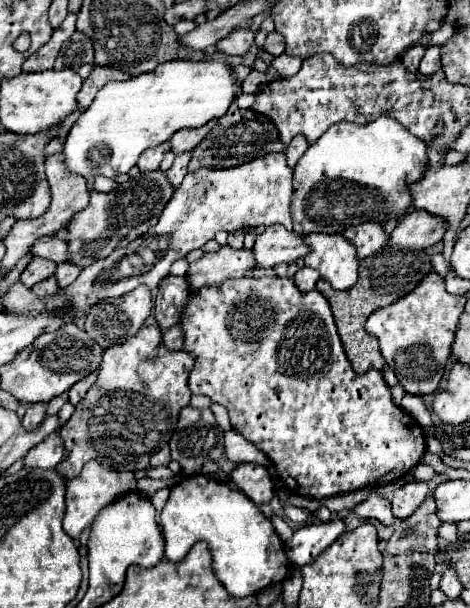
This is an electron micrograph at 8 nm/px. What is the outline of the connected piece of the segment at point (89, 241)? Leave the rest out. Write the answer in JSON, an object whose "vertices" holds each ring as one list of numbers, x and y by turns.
{"vertices":[[162,171,140,173,136,179,130,179,108,193,98,193,92,189,88,207,76,213,76,217,72,217,72,221,68,221,66,225,68,261,76,263,78,267,88,267,98,259,106,259,118,247,118,243,130,233,130,229,138,227,150,217,160,215,172,193,174,187,168,183]]}

